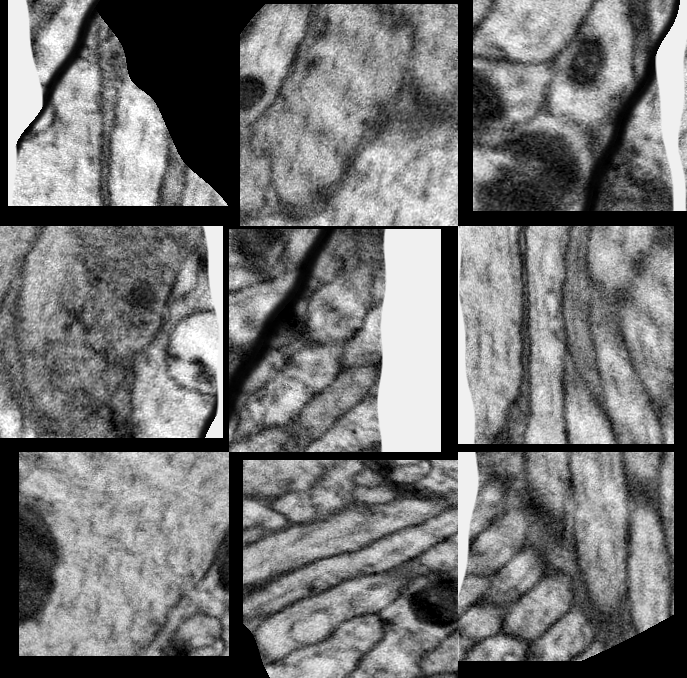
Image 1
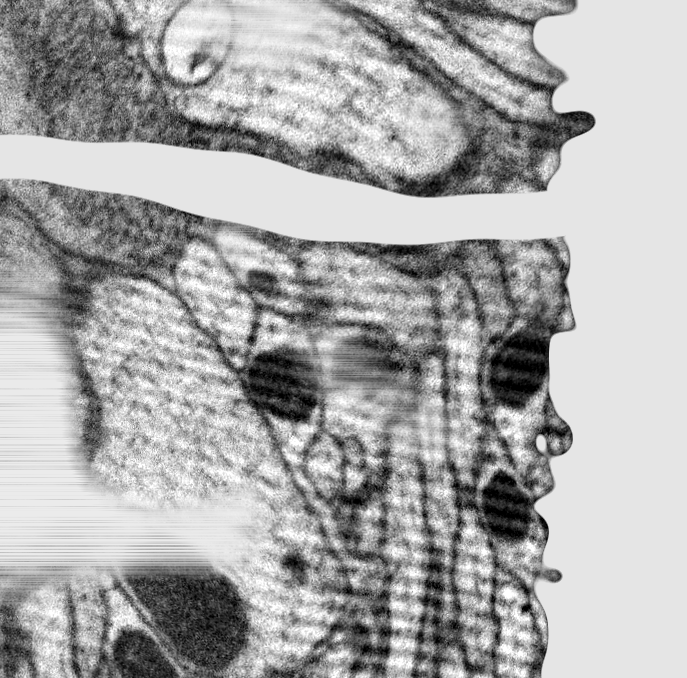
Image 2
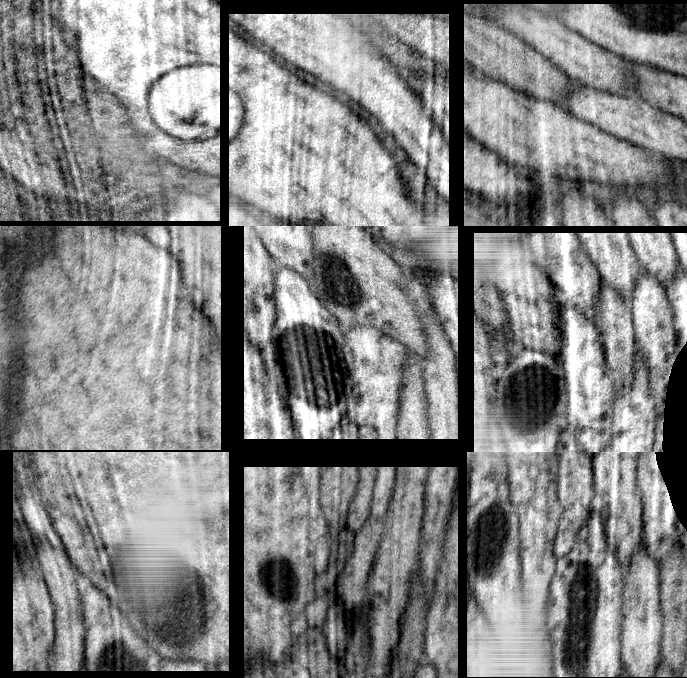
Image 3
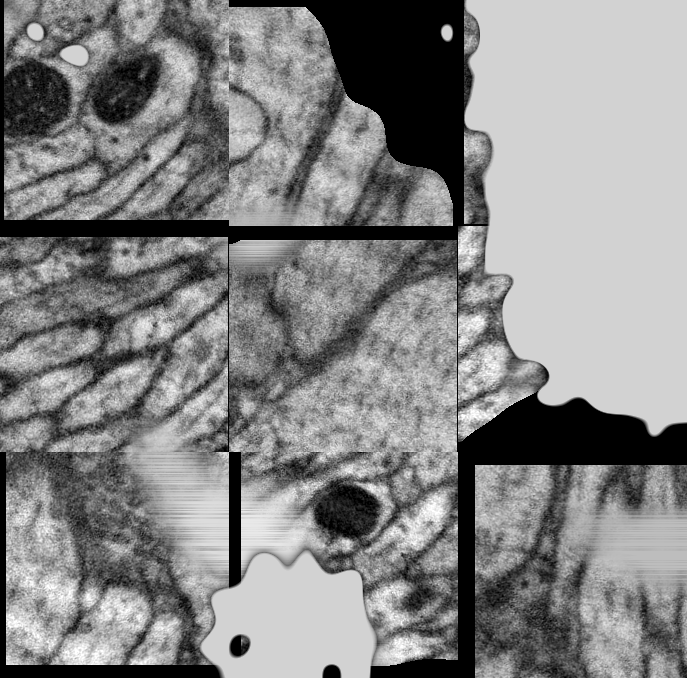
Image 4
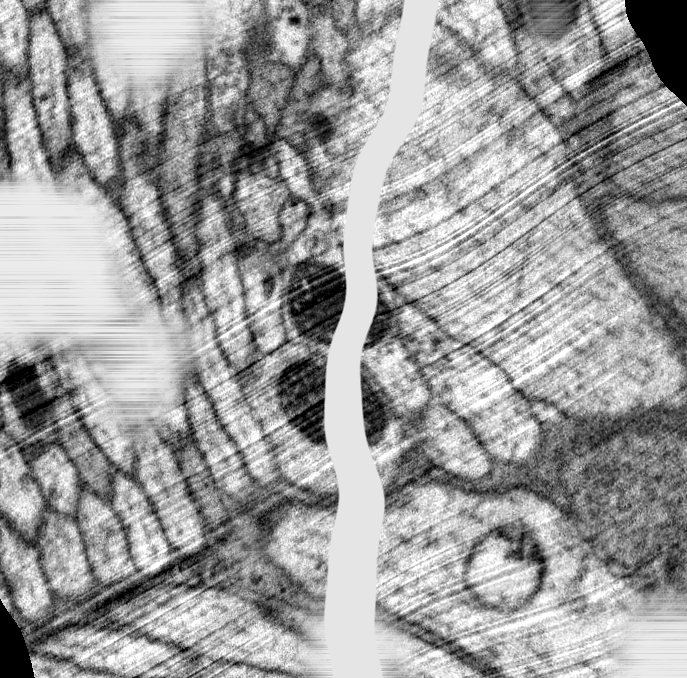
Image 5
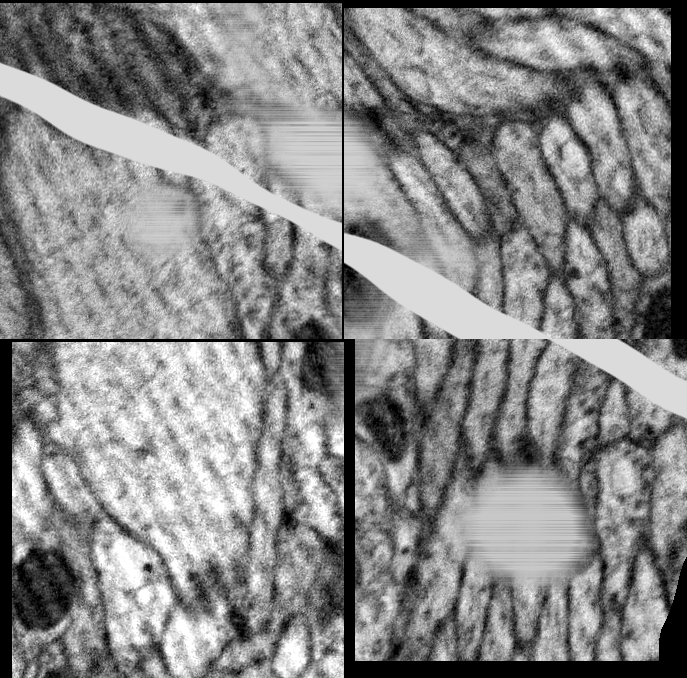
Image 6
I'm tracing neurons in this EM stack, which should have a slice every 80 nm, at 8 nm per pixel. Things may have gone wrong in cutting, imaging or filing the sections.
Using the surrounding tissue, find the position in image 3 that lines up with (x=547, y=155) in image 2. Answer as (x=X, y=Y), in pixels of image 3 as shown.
(x=556, y=244)

